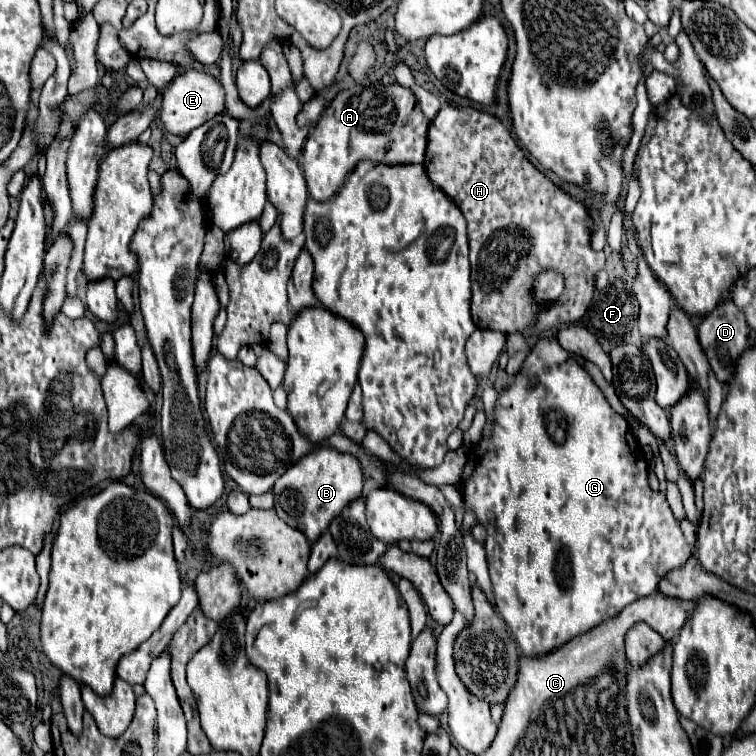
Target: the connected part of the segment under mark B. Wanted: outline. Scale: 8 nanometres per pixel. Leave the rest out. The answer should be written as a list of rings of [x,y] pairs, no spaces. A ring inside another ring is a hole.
[[[315,447],[311,449],[295,467],[289,467],[273,487],[275,511],[287,525],[303,531],[303,535],[315,543],[319,535],[329,527],[331,519],[339,511],[363,495],[363,469],[361,463],[333,447]]]

